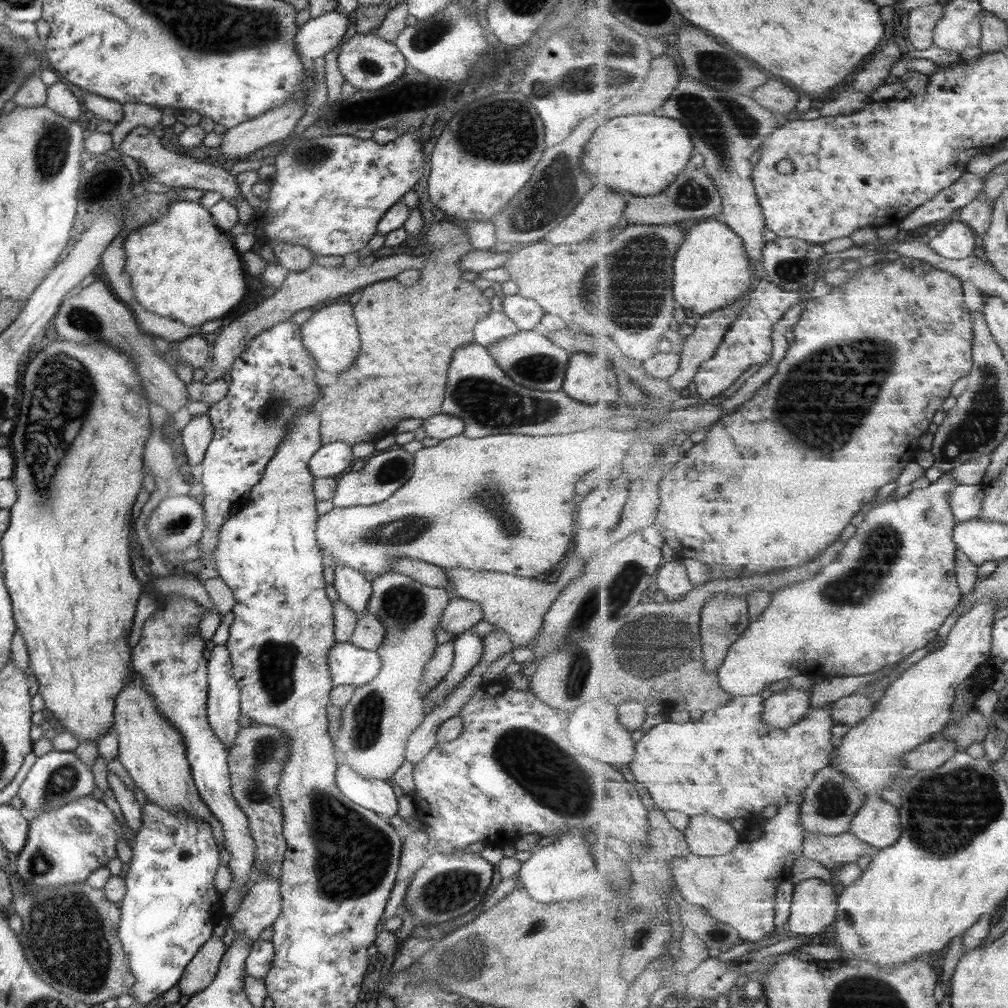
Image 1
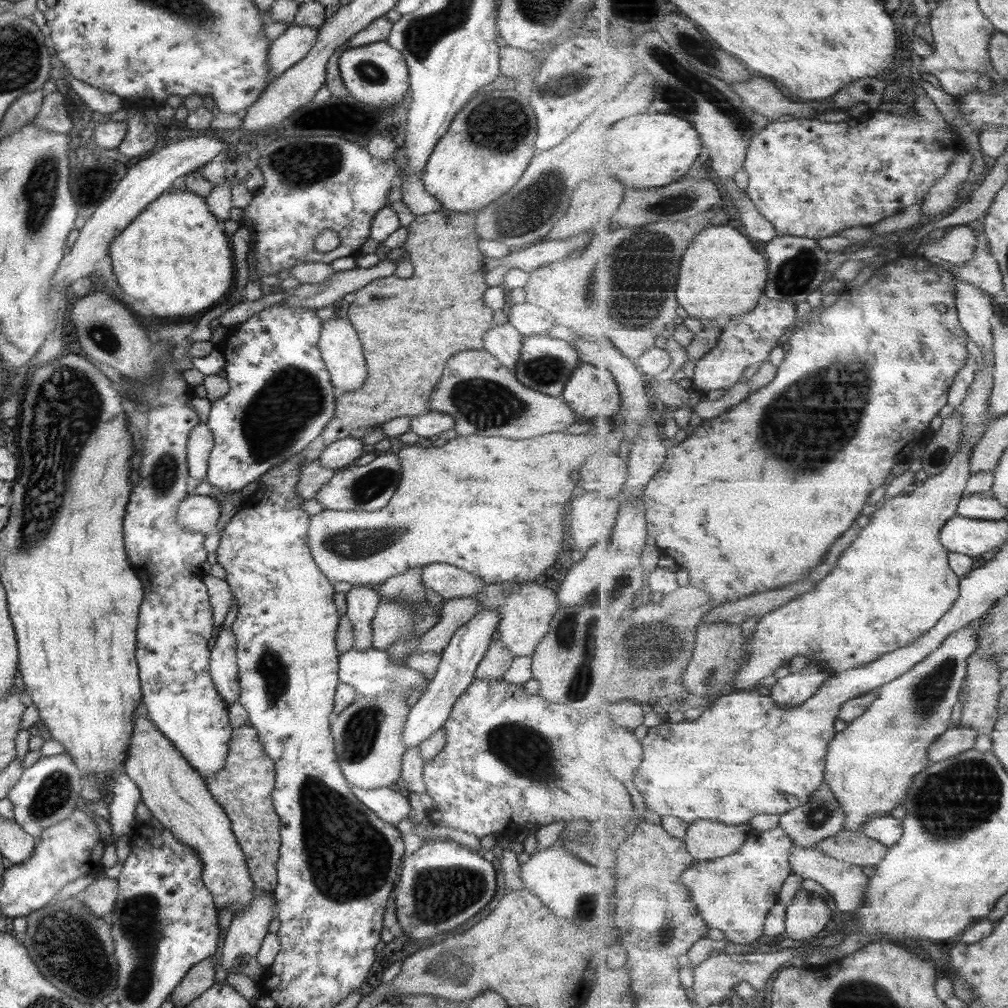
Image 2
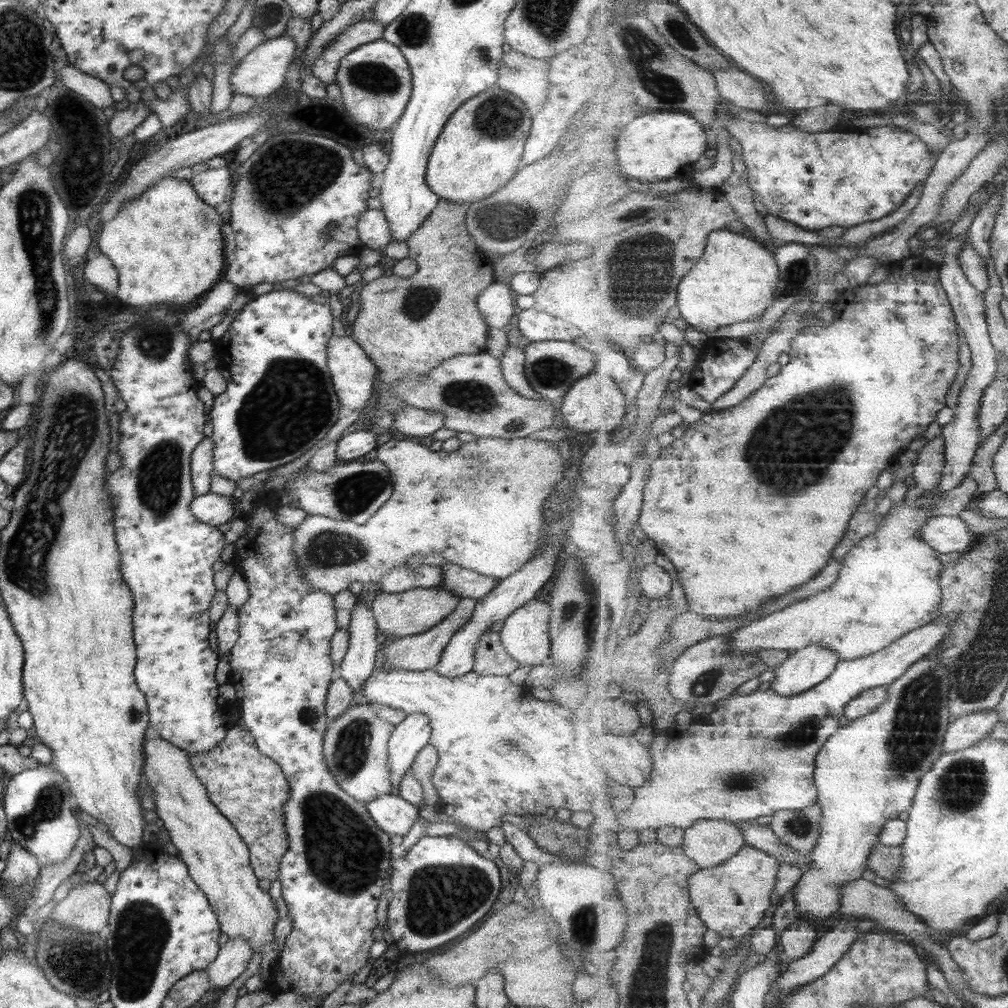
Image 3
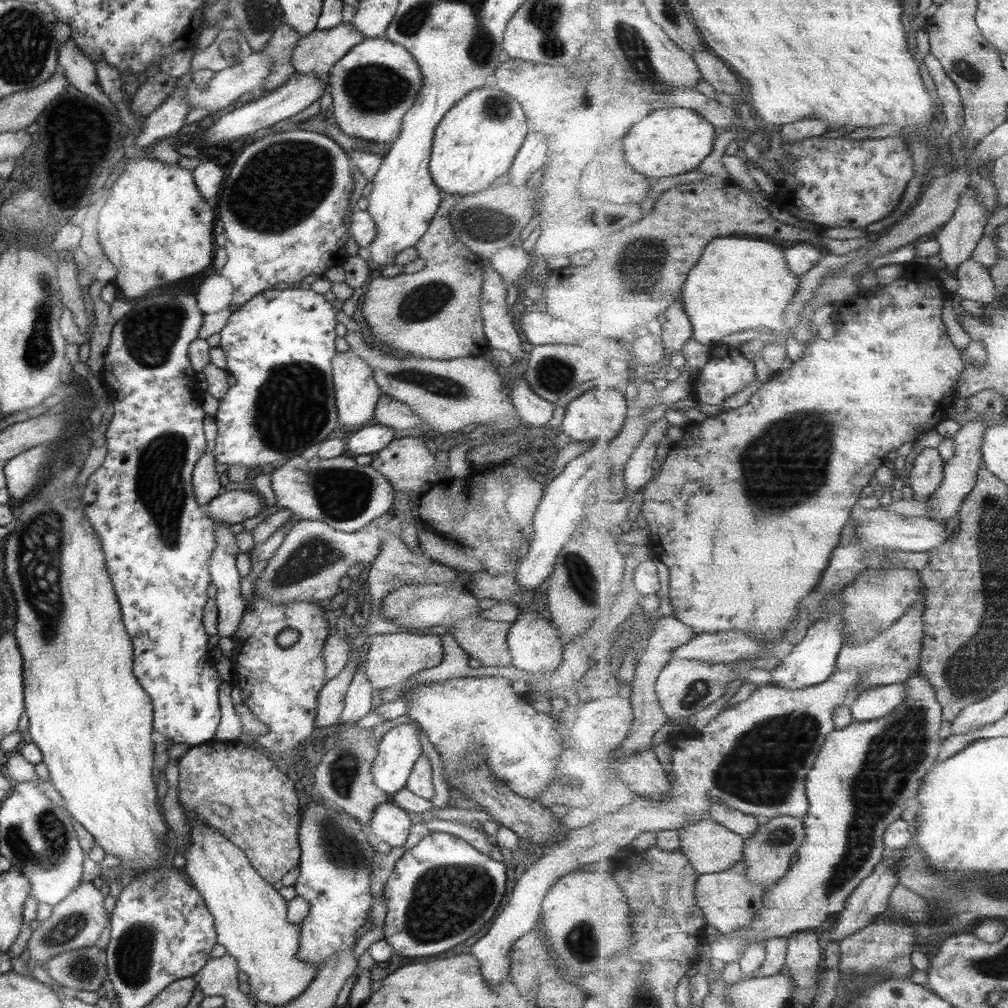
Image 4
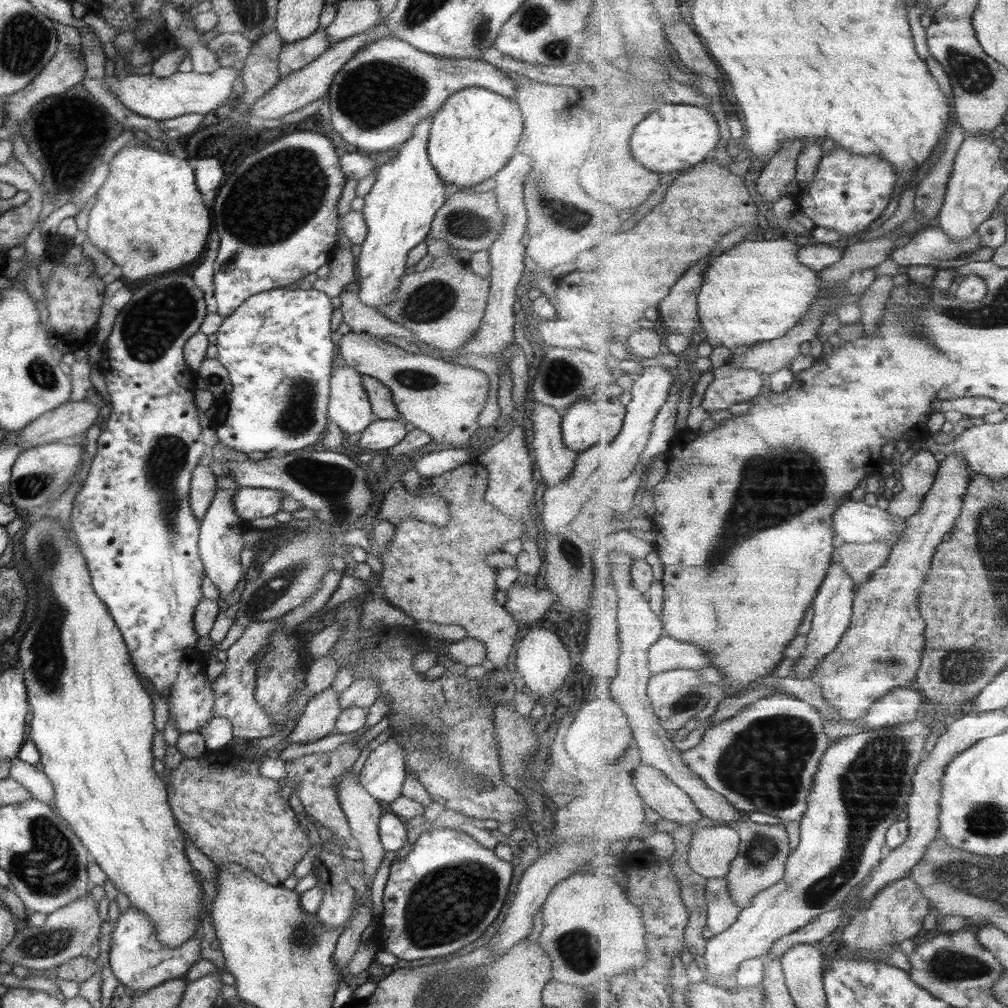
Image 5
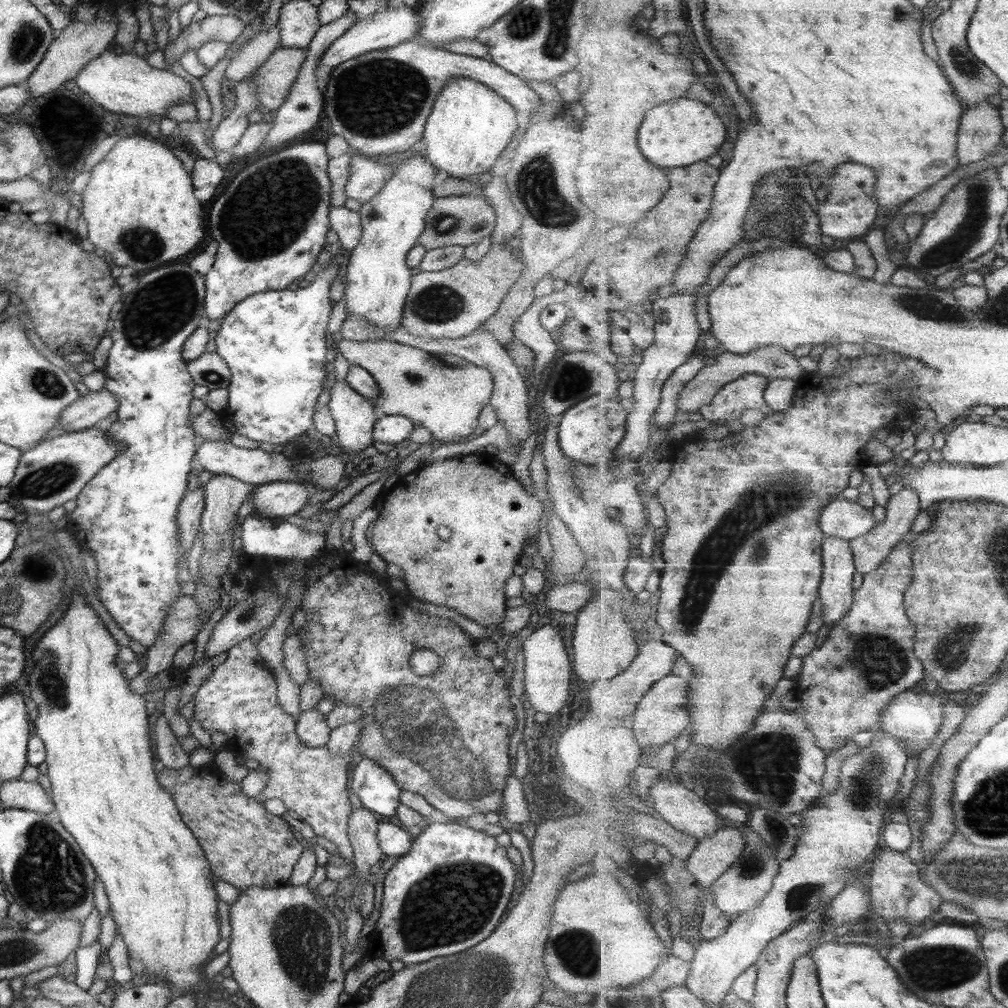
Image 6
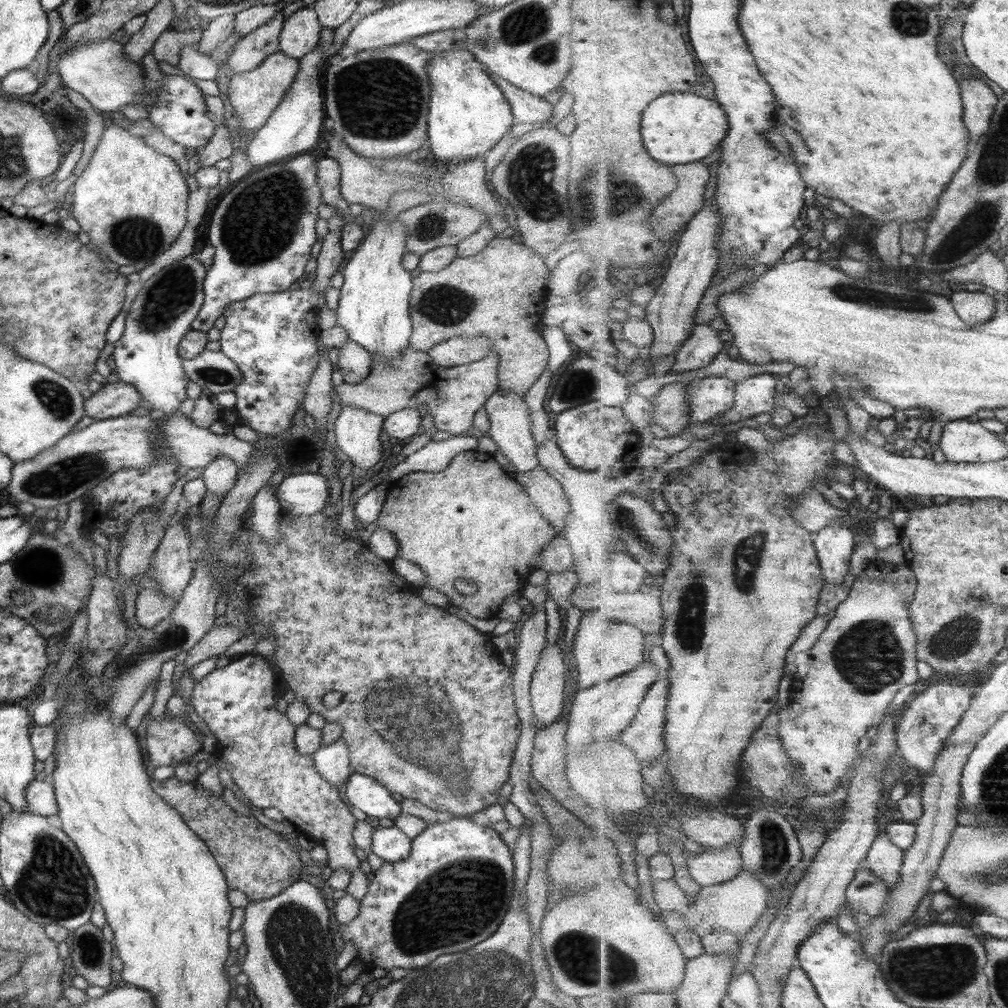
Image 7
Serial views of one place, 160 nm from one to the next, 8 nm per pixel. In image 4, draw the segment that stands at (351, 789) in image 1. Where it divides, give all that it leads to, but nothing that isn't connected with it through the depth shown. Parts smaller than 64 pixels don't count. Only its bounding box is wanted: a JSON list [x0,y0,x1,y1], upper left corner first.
[369,803,409,846]

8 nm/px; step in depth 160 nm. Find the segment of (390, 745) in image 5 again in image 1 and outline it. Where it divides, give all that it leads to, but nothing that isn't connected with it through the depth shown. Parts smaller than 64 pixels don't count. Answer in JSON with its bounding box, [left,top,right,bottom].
[430,630,482,711]

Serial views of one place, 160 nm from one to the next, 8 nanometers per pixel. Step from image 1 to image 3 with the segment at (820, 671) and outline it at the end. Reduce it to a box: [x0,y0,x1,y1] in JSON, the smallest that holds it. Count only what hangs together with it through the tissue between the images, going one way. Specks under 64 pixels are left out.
[732,231,998,661]

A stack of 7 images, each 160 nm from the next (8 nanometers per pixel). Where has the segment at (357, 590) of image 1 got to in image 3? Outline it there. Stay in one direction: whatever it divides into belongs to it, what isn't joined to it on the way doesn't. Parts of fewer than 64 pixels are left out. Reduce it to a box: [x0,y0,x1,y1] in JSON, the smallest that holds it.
[336,600,376,701]

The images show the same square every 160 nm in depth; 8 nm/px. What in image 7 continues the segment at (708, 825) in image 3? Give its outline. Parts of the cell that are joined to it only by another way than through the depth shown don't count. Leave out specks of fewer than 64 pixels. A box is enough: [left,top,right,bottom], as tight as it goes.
[689,844,744,888]

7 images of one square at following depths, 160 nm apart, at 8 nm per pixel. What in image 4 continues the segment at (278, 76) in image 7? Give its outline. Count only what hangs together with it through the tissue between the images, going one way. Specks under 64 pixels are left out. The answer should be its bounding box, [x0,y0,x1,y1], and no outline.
[291,22,363,84]

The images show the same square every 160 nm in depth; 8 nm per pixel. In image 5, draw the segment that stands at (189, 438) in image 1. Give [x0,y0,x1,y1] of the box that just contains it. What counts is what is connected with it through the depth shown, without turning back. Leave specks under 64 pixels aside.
[188,460,218,520]

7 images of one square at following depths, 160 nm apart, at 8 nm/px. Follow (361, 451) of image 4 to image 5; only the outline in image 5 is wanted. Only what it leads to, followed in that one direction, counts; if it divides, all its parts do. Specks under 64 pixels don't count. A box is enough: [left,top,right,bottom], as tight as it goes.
[359,418,407,450]

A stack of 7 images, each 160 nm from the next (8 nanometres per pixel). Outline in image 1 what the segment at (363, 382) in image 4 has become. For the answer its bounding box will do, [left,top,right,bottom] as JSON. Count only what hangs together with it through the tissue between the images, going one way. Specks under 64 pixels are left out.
[300,301,360,374]

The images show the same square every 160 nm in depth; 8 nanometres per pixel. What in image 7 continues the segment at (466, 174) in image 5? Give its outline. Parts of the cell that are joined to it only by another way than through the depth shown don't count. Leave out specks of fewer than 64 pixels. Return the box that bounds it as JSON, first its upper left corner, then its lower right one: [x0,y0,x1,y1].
[425,50,515,163]

